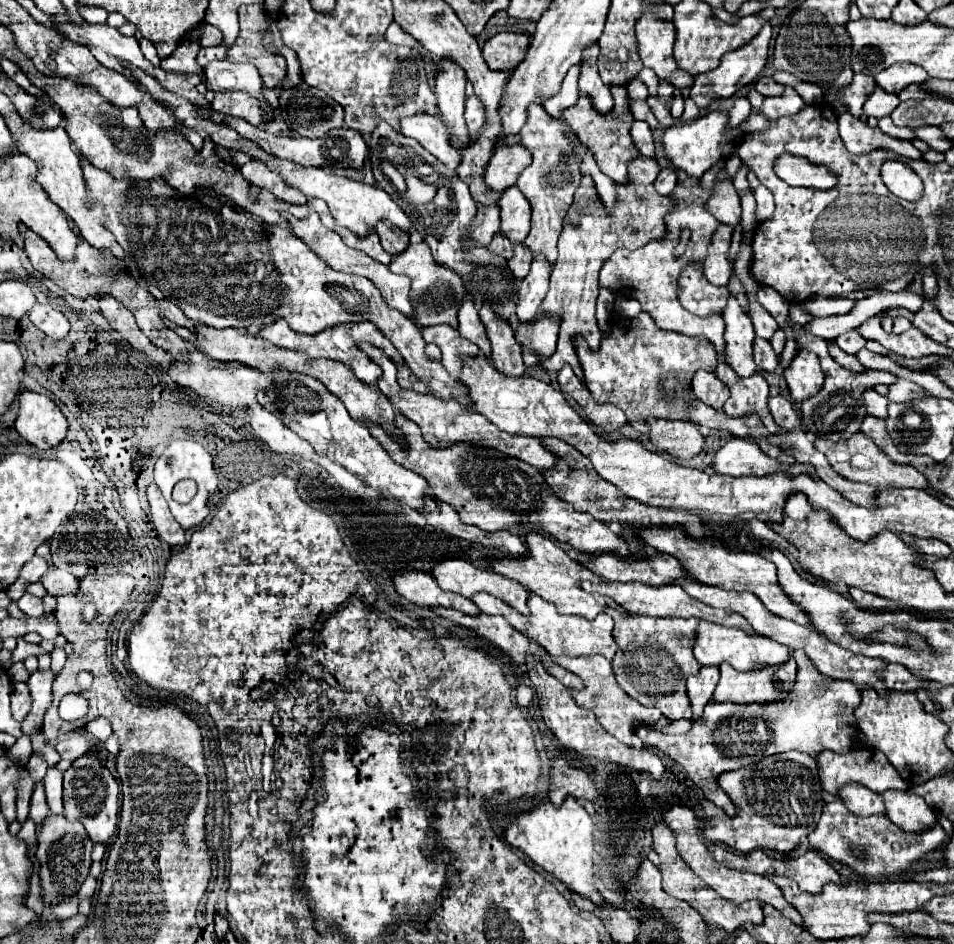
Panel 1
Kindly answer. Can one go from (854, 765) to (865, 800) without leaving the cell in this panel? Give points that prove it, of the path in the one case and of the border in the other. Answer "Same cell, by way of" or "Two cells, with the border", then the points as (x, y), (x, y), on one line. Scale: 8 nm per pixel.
Two cells, with the border (837, 795), (838, 790), (842, 786), (848, 786), (851, 783), (864, 785), (871, 789), (871, 791), (881, 794)

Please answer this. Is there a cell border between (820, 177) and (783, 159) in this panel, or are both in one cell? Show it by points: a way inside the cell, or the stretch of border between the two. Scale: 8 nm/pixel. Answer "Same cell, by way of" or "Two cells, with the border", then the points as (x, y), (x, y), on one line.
Same cell, by way of (803, 169)

